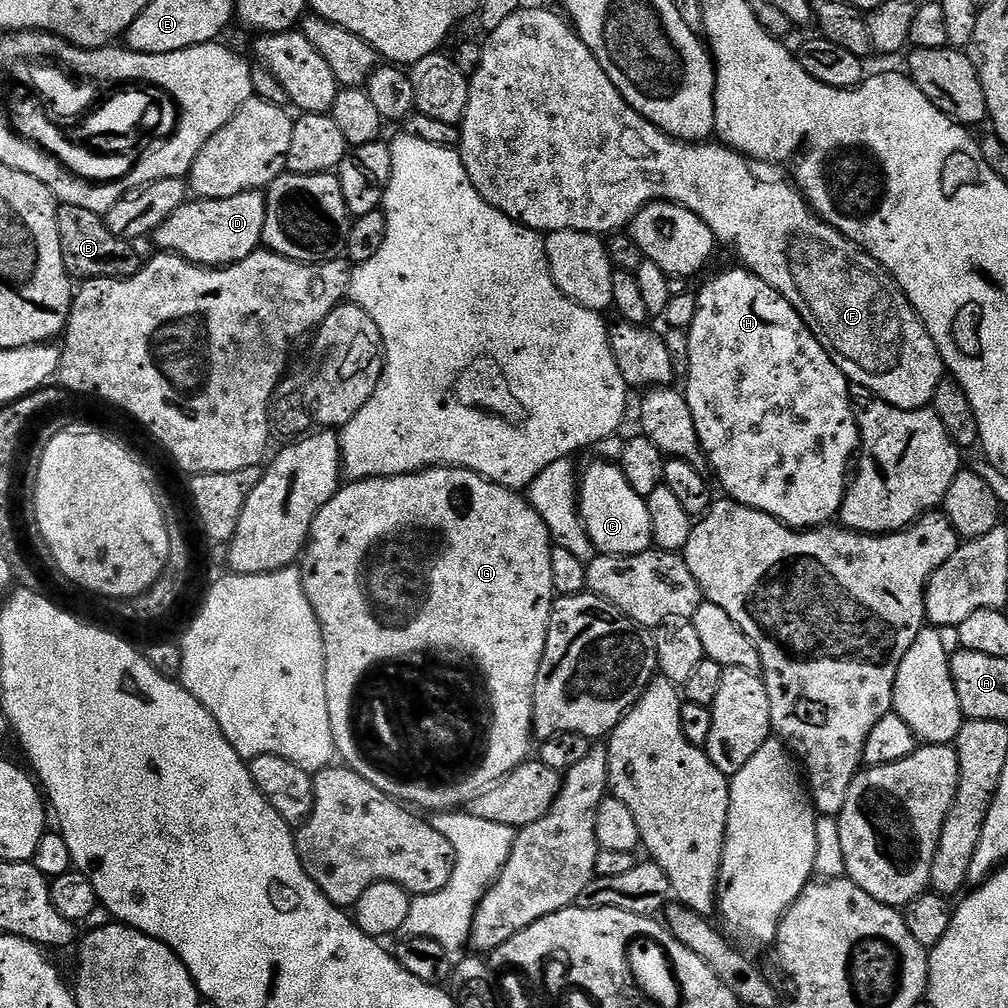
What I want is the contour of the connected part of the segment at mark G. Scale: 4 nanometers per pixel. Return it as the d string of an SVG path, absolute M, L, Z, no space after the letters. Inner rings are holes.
M426 468L423 472L411 472L405 476L379 476L373 480L354 480L345 483L341 487L340 491L337 492L334 498L330 498L330 502L326 502L326 506L322 506L320 513L314 518L312 523L312 534L308 537L308 543L306 545L306 551L302 556L302 575L304 577L304 589L306 590L306 598L310 598L310 606L314 610L314 614L318 618L320 623L320 629L322 630L322 642L324 643L324 665L326 666L326 710L330 710L330 730L334 734L334 742L336 743L336 751L338 753L339 759L343 761L347 767L355 770L360 776L366 778L366 782L371 784L377 784L382 790L382 794L386 794L391 798L391 800L398 800L401 804L405 806L411 806L413 809L419 810L424 814L435 814L437 812L450 812L453 810L463 809L465 806L471 805L474 798L478 798L482 793L484 793L487 788L492 788L498 781L500 781L504 776L509 776L510 773L514 771L517 766L524 763L525 760L529 759L531 750L534 748L534 733L532 730L532 695L536 689L536 679L538 678L538 670L540 669L540 663L542 662L542 654L544 653L544 647L546 646L546 634L548 633L548 627L550 626L550 614L552 613L552 602L554 599L554 574L550 570L550 554L553 549L553 541L551 532L548 529L546 522L539 516L538 512L532 508L532 505L519 491L513 490L511 488L503 488L500 484L495 484L490 482L486 478L482 478L478 473L471 472L468 468ZM428 652L461 652L464 656L469 656L474 663L480 667L480 672L484 675L484 684L488 687L487 699L490 701L490 727L488 728L488 739L486 741L486 747L484 750L483 757L479 764L475 768L471 769L461 779L459 782L449 783L447 786L429 786L424 782L398 782L397 777L391 774L380 774L380 777L376 777L375 771L370 771L370 764L367 759L360 760L360 748L356 745L356 736L352 733L352 699L356 696L356 688L361 687L362 681L367 677L368 673L372 671L373 668L381 665L387 664L389 662L395 662L397 660L402 660L405 658L416 658L421 654L432 654Z

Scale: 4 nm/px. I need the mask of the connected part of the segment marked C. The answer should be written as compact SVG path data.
M597 462L579 477L579 513L590 542L606 556L637 556L653 547L647 499L626 482L619 463Z

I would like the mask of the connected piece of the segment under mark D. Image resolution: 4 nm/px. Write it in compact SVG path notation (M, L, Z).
M243 192L221 200L192 198L156 228L154 241L160 252L171 252L201 268L227 268L230 264L241 264L258 251L265 226L266 202L260 192Z

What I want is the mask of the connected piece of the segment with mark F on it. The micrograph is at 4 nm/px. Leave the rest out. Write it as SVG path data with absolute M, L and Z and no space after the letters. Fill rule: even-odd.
M521 6L498 30L487 33L482 44L482 62L478 70L470 77L468 82L468 101L466 102L466 114L460 121L460 142L458 151L466 174L470 174L470 182L474 182L474 190L486 198L490 206L494 206L502 214L506 214L511 220L518 224L524 224L535 232L547 234L558 230L578 230L579 232L594 232L597 234L616 234L627 229L632 219L637 216L646 205L653 202L667 202L669 204L680 204L694 215L700 216L706 226L716 235L721 245L732 244L734 251L740 255L739 263L749 272L753 272L762 282L774 286L794 310L806 322L808 329L818 338L818 342L826 350L826 354L832 356L832 360L842 370L842 374L853 385L864 388L869 394L885 400L902 410L914 410L915 408L926 408L931 405L934 398L934 390L946 379L944 359L940 357L938 346L934 338L926 330L926 326L920 321L920 315L910 306L908 299L904 297L904 291L896 284L896 279L889 274L873 256L863 252L853 240L847 240L838 230L834 230L826 224L822 217L812 211L808 201L804 199L803 192L799 188L788 184L767 184L766 181L756 181L756 176L751 172L749 161L741 156L739 152L719 142L685 142L673 140L660 128L654 127L642 114L638 114L622 98L622 94L610 82L606 70L598 66L594 54L582 42L582 38L566 22L563 15L555 16L544 8L528 8Z

